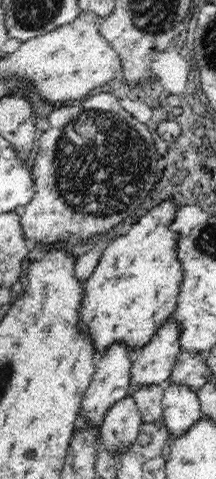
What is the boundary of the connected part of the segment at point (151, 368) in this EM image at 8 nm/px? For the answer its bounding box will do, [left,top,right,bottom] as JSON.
[128,320,181,396]

